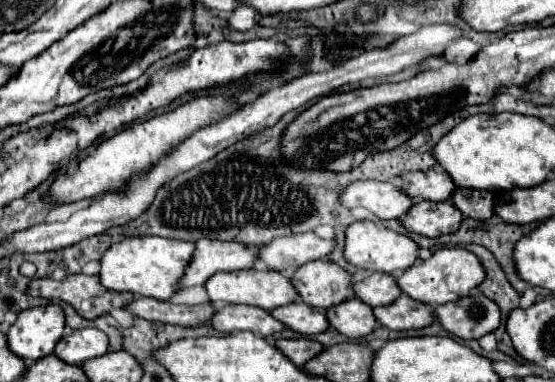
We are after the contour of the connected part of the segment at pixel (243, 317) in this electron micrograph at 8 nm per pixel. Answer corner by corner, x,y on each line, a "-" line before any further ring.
230,304
218,310
214,318
210,320
210,324
218,332
248,330
248,332
262,334
262,336
270,336
270,334
286,330
286,326
280,320
276,320
268,310
256,308
256,306
244,306
244,304
240,306

